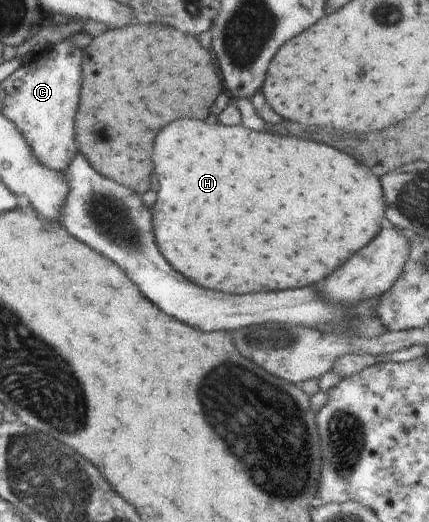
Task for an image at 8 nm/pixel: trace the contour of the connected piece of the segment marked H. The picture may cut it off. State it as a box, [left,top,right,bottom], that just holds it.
[152,120,386,294]

